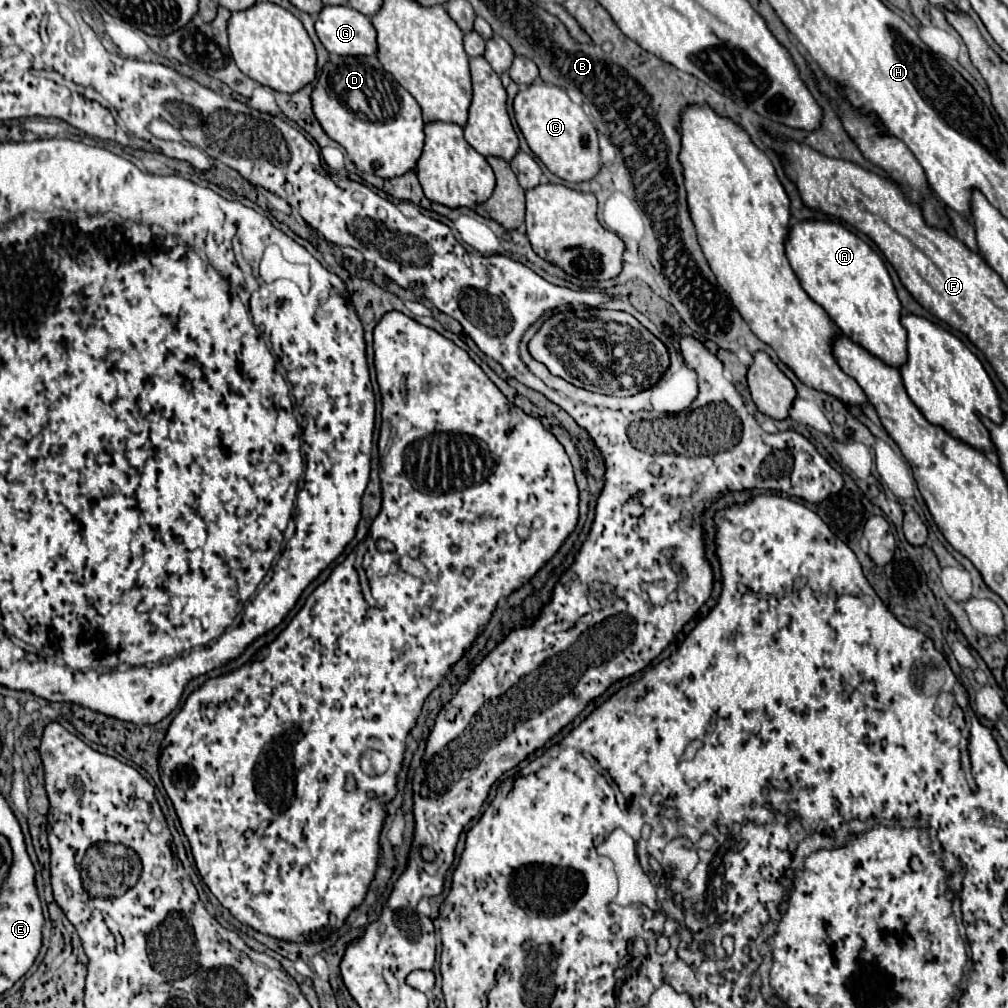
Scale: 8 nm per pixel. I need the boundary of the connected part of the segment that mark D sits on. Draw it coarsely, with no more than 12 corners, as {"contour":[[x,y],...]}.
{"contour":[[329,54],[311,102],[359,170],[423,148],[421,108],[377,56]]}

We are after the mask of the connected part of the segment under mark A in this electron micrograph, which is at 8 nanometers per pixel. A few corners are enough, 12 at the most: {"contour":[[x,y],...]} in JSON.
{"contour":[[843,224],[791,228],[803,290],[887,366],[907,362],[883,260]]}

